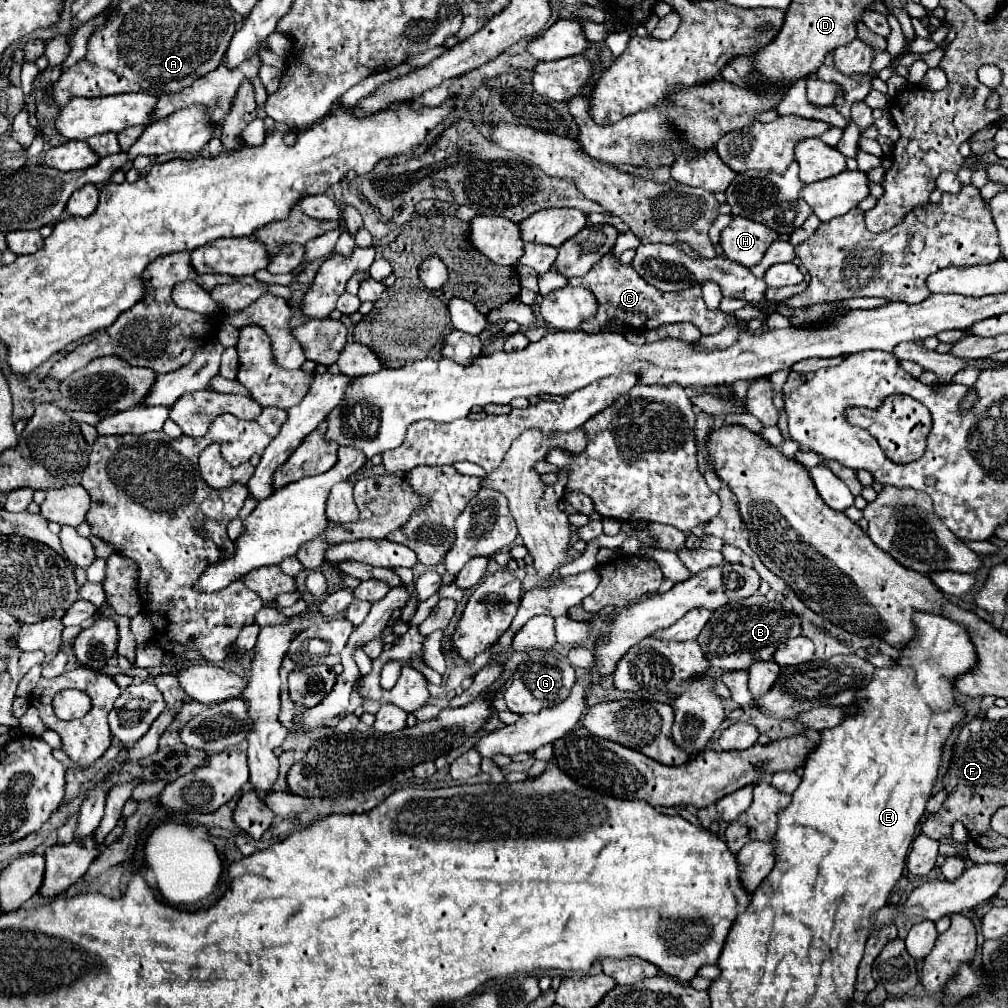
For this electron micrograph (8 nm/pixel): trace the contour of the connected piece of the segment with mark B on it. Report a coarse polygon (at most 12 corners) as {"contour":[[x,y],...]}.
{"contour":[[762,594],[732,600],[698,636],[710,664],[748,670],[800,634]]}

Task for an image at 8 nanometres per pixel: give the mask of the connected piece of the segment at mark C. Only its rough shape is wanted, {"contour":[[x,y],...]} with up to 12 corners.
{"contour":[[606,254],[570,284],[594,292],[588,333],[608,321],[630,330],[692,322],[720,332],[734,316],[710,312],[700,286],[660,292]]}

